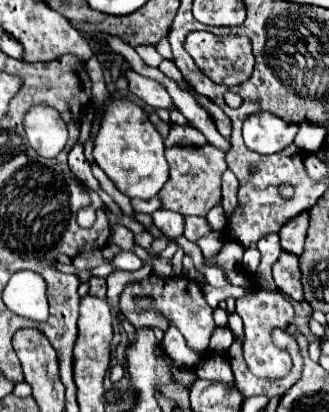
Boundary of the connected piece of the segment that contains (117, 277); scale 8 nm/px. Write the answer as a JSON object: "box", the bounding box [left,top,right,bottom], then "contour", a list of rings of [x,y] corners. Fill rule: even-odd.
{"box":[107,264,152,312],"contour":[[[144,264],[139,270],[134,272],[127,271],[115,271],[111,273],[107,278],[107,301],[117,311],[121,312],[119,307],[119,297],[122,293],[122,289],[127,283],[133,281],[140,281],[145,277],[148,277],[152,273],[150,264]]]}

